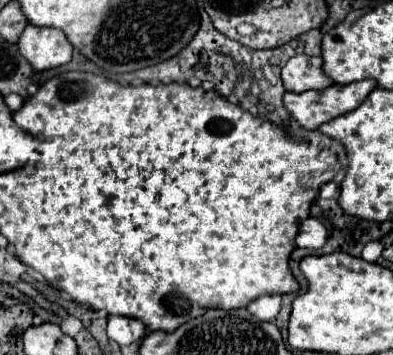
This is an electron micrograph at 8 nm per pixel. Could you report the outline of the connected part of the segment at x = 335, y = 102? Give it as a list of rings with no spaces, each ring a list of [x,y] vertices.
[[[364,79],[348,85],[332,85],[324,91],[286,93],[284,105],[302,127],[318,129],[322,123],[360,107],[372,89],[376,89],[376,81]]]

